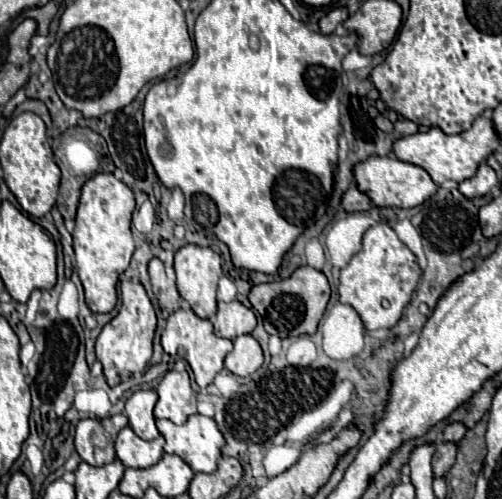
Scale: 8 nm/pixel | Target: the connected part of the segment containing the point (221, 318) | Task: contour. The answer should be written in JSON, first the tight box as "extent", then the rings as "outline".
{"extent":[213,302,257,338],"outline":[[[219,302],[219,310],[213,318],[215,334],[221,338],[237,338],[241,334],[251,334],[253,328],[257,326],[257,318],[251,308],[243,306],[241,302]]]}

